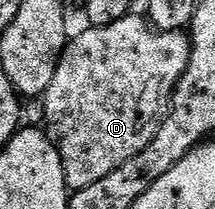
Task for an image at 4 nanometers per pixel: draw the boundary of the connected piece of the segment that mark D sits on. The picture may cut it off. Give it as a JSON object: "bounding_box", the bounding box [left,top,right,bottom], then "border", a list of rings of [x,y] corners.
{"bounding_box":[43,16,191,192],"border":[[[126,16],[120,18],[118,22],[112,22],[106,26],[93,26],[88,28],[89,30],[83,31],[74,42],[72,39],[66,45],[59,64],[55,68],[55,80],[51,80],[47,92],[43,95],[43,103],[45,102],[43,129],[59,152],[59,160],[63,160],[63,176],[70,191],[76,192],[83,188],[91,188],[91,184],[99,184],[99,180],[103,180],[103,176],[111,176],[111,172],[115,172],[115,168],[127,164],[127,160],[131,160],[131,156],[139,156],[139,152],[143,152],[143,148],[147,148],[147,144],[151,144],[155,132],[161,126],[161,119],[165,117],[165,112],[169,108],[169,101],[173,99],[175,88],[189,63],[191,38],[188,33],[179,30],[157,30],[152,32],[153,34],[139,35],[137,43],[133,46],[133,22],[131,19],[132,17]]]}

